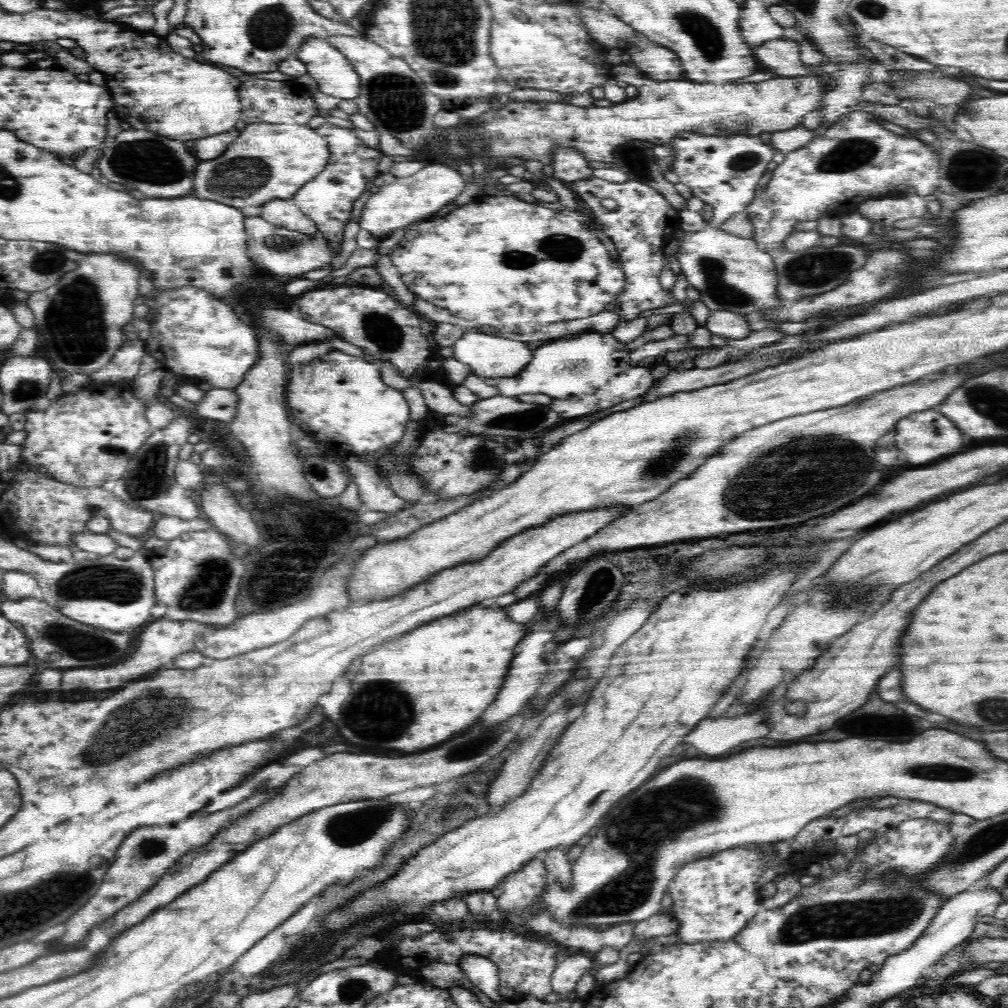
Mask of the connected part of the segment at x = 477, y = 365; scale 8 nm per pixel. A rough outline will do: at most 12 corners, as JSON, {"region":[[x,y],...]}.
{"region":[[466,332],[456,360],[486,378],[514,376],[532,358],[524,342]]}

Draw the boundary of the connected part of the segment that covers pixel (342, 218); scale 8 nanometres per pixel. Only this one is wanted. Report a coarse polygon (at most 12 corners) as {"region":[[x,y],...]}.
{"region":[[352,129],[316,132],[330,164],[292,199],[335,245],[384,154]]}

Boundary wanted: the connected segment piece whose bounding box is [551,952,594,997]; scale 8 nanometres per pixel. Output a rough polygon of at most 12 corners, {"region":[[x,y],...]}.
{"region":[[581,952],[558,963],[552,992],[569,997],[578,980],[592,970]]}

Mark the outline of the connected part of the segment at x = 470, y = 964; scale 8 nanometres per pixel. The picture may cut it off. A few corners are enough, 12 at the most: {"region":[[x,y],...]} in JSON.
{"region":[[462,955],[458,965],[473,986],[497,1004],[498,967],[478,955]]}

